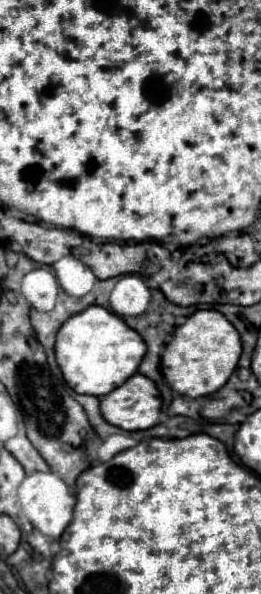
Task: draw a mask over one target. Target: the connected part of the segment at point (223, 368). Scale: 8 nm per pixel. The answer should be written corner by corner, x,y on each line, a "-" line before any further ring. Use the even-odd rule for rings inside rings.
196,310
182,326
174,330
172,340
166,344
160,362
162,376
166,378
168,386
182,396
210,396
228,382
238,364
240,352
240,334
218,310

